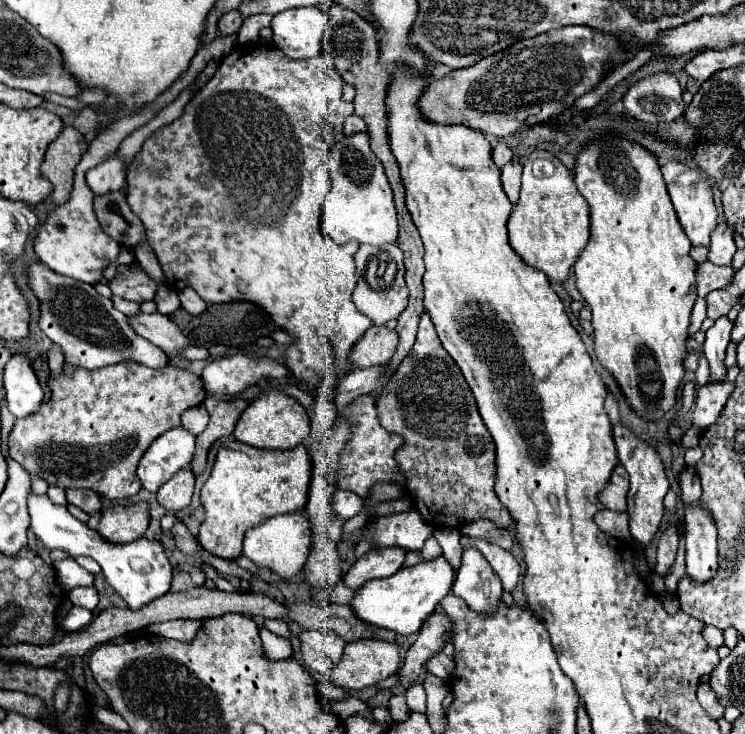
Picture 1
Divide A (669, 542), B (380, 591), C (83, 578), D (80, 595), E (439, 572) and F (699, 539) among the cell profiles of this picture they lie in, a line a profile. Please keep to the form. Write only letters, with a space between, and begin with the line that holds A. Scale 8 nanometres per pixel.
A
B E
C
D
F

